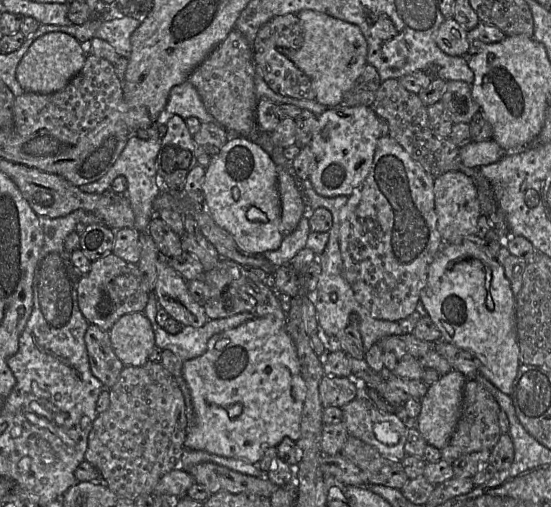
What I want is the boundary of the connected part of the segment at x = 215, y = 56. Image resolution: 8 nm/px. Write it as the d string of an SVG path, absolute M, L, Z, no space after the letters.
M234 28L226 39L190 74L188 82L196 88L216 123L233 136L257 141L257 135L262 135L262 132L255 117L257 98L254 76L255 67L251 45L245 36Z

